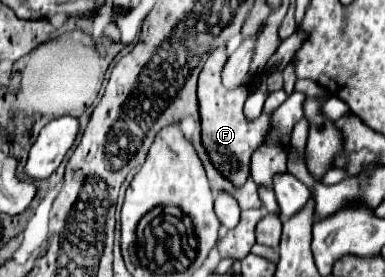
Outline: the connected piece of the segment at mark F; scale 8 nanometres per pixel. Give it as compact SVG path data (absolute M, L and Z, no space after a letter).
M224 47L216 49L210 59L206 61L200 79L198 79L198 101L200 101L200 117L202 117L202 141L204 147L208 149L214 165L226 175L230 177L236 185L242 185L250 173L250 157L254 153L254 149L262 143L262 135L266 133L268 125L270 125L270 115L262 113L256 121L248 123L244 119L242 107L248 95L248 83L244 83L242 87L238 87L236 91L226 91L220 79L224 61L226 61L228 53Z

